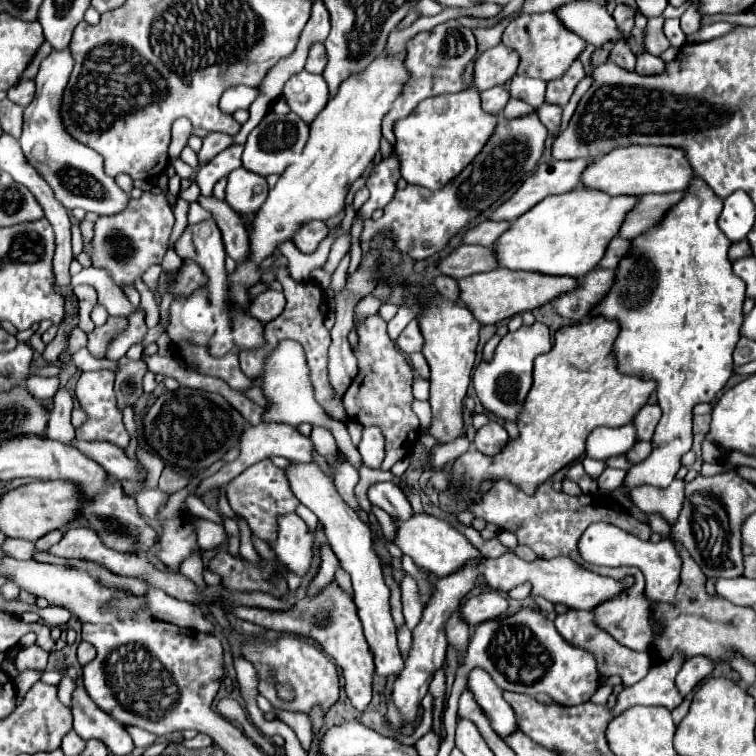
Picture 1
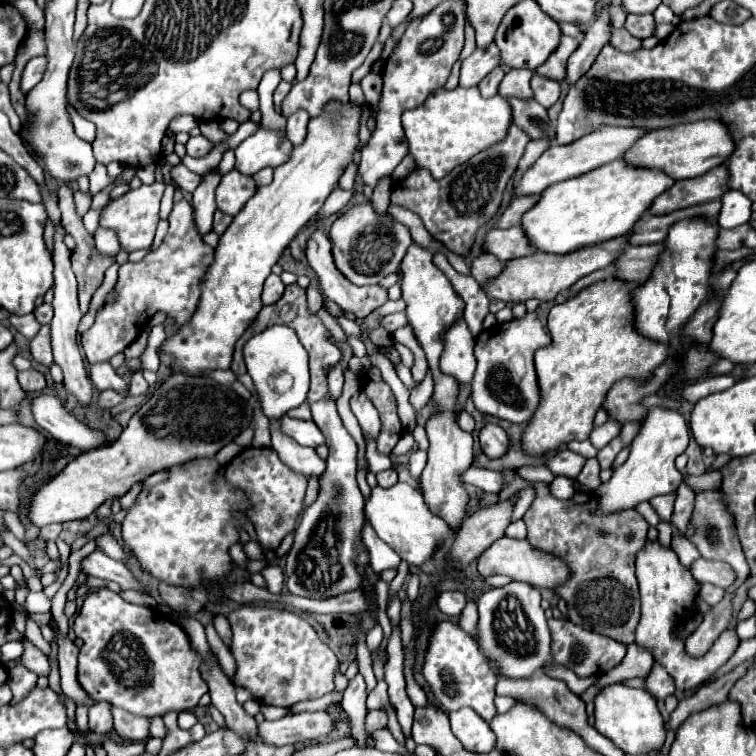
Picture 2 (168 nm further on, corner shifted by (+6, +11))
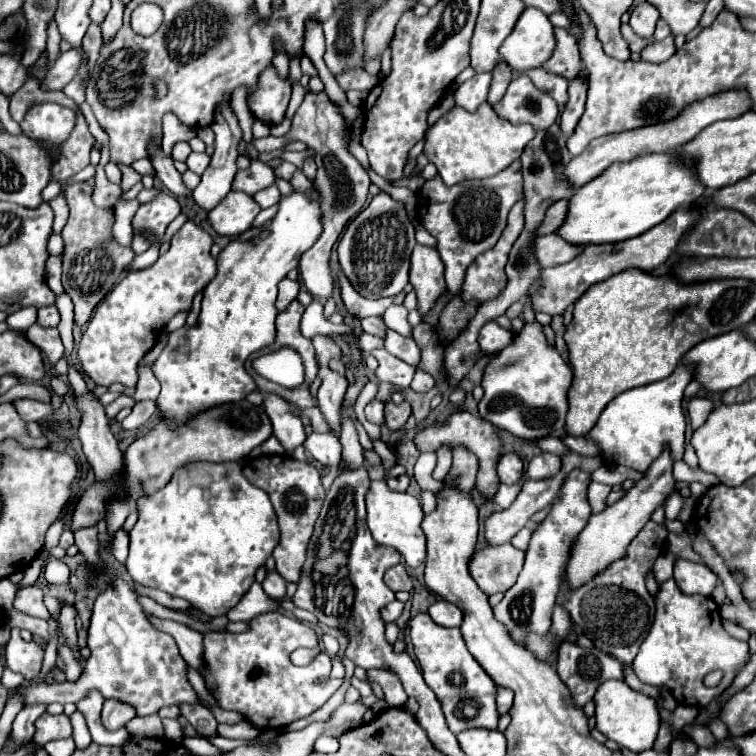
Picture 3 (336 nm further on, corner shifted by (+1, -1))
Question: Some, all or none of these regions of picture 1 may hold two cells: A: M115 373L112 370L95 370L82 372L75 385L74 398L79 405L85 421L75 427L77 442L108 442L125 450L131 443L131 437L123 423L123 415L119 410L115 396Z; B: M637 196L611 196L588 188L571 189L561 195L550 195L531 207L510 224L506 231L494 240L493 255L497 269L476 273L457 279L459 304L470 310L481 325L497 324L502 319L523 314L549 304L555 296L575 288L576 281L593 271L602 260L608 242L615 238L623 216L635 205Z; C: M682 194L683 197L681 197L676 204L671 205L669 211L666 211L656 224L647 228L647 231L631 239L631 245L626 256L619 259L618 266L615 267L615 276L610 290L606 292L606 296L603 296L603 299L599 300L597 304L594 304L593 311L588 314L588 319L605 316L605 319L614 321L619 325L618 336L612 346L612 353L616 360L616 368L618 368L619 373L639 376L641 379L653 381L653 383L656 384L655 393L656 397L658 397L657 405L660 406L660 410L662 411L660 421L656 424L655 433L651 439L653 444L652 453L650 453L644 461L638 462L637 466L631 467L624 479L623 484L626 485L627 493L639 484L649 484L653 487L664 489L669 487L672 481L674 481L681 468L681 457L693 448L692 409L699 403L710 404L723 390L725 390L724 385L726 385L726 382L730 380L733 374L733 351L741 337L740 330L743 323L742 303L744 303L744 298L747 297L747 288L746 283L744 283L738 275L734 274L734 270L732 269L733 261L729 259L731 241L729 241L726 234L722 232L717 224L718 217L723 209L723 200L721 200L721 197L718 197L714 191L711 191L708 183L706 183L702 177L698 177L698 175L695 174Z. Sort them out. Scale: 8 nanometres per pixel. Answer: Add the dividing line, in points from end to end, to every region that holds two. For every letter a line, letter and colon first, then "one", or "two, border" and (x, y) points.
A: one
B: two, border (497, 267), (530, 270), (553, 277), (573, 277), (576, 280)
C: one

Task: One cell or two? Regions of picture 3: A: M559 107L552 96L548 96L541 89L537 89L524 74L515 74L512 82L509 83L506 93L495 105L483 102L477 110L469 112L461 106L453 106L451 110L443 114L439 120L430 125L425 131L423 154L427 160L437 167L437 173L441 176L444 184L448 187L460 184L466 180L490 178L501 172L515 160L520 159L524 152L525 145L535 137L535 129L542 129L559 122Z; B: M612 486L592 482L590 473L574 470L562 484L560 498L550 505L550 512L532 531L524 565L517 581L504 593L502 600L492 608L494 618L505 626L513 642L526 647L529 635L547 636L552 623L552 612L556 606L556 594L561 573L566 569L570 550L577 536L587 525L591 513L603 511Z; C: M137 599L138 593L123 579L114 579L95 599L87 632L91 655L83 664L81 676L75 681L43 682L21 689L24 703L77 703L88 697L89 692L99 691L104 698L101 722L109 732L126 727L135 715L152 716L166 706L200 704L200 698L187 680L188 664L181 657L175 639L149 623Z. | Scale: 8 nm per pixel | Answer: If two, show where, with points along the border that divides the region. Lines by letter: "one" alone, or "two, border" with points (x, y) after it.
A: two, border (492, 105), (491, 107), (506, 119), (514, 122), (530, 123), (535, 128)
B: two, border (592, 482), (588, 485), (586, 491), (587, 501), (592, 512)
C: two, border (104, 700), (122, 700), (130, 705), (136, 714)

